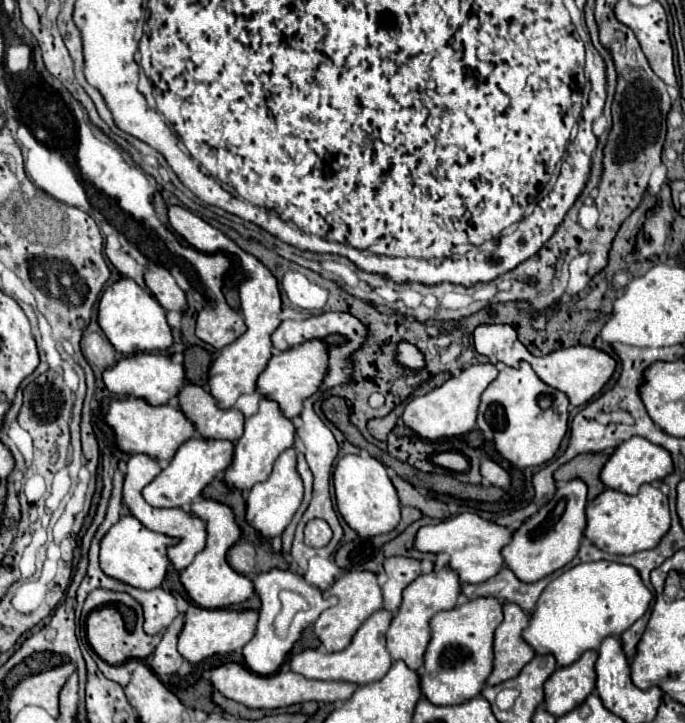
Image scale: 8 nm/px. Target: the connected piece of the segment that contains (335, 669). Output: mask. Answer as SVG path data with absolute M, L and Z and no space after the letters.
M387 610L371 614L361 624L351 644L343 652L329 654L325 650L303 650L293 658L289 658L289 670L293 670L295 674L303 674L305 678L311 678L311 680L337 680L337 682L351 682L357 686L365 686L367 682L377 682L391 668L391 656L385 648L385 632L391 624L391 618L393 614Z

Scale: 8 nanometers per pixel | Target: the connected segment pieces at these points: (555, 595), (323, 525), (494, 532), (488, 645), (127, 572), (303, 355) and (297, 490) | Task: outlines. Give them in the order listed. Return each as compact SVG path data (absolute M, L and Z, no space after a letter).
M583 562L561 576L553 578L537 600L537 608L531 614L529 626L523 630L525 642L535 650L535 654L553 654L557 666L573 664L583 652L597 650L607 636L621 636L629 626L633 626L649 608L653 594L641 582L639 572L633 566L617 562Z
M317 518L317 520L311 520L305 526L305 542L307 542L307 546L321 548L329 540L331 540L331 528L327 526L327 522L323 522L323 520Z
M463 512L455 518L443 520L439 524L421 526L415 534L413 548L419 552L431 552L431 554L449 554L449 568L457 572L461 584L481 584L493 578L503 568L501 550L511 540L513 530L497 526L493 522L487 522L479 518L477 514Z
M495 598L469 600L459 608L443 610L431 618L431 640L425 652L425 664L421 672L421 692L431 704L451 706L479 696L479 692L485 686L485 680L493 670L493 632L501 622L503 622L503 604Z
M123 516L117 524L113 524L109 528L109 532L103 536L101 544L99 544L99 564L101 570L115 580L121 580L133 588L139 590L153 590L157 586L161 586L167 568L169 568L169 560L167 560L167 548L171 544L175 544L175 538L169 538L165 534L157 534L153 530L147 530L137 518L133 516Z
M339 334L329 336L327 340L311 340L299 346L293 346L285 352L275 354L269 362L267 368L259 374L257 378L257 392L265 398L271 398L279 404L279 410L285 418L295 418L301 412L301 404L305 398L317 392L317 388L323 382L323 376L327 372L327 346L329 344L339 344L345 338Z
M289 448L277 458L271 476L265 482L255 484L251 488L251 492L247 496L247 522L265 540L273 540L273 538L283 534L283 530L291 522L293 514L301 506L301 500L303 500L303 482L301 482L297 470L295 470L295 450Z

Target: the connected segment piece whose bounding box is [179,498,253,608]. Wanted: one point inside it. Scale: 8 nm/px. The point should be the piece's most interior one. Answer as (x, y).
(210, 582)

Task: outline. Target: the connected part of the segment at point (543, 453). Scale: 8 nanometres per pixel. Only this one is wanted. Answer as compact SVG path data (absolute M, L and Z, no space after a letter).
M523 362L519 368L501 366L499 376L481 394L477 426L483 432L491 432L497 452L513 466L541 466L555 456L567 432L567 406L567 396L543 384L527 362Z

